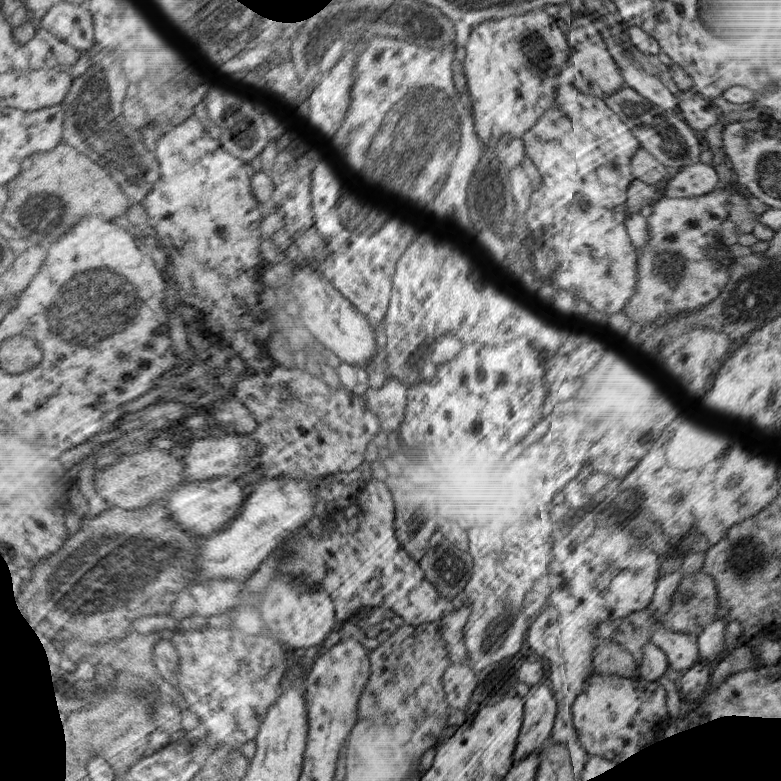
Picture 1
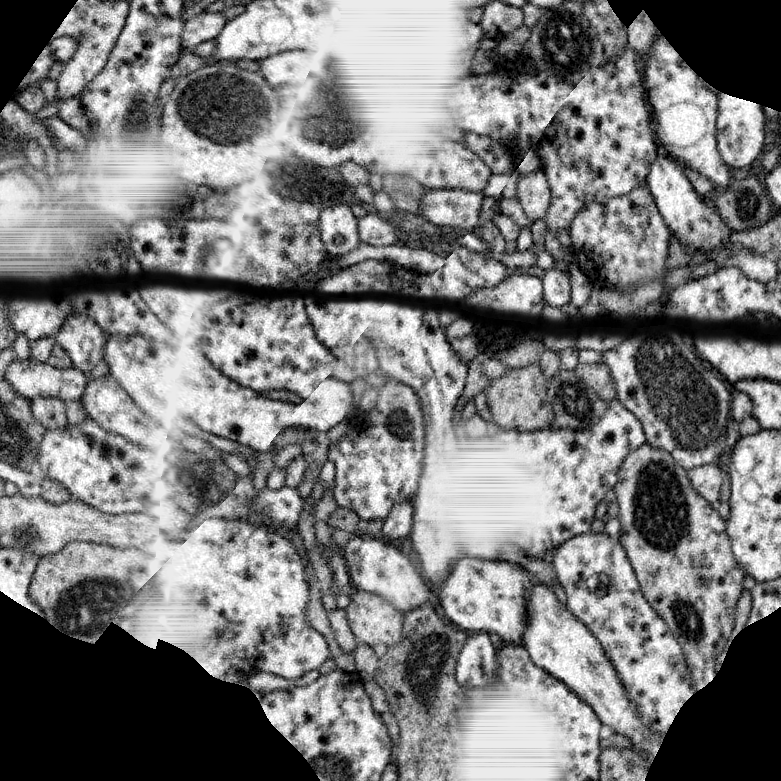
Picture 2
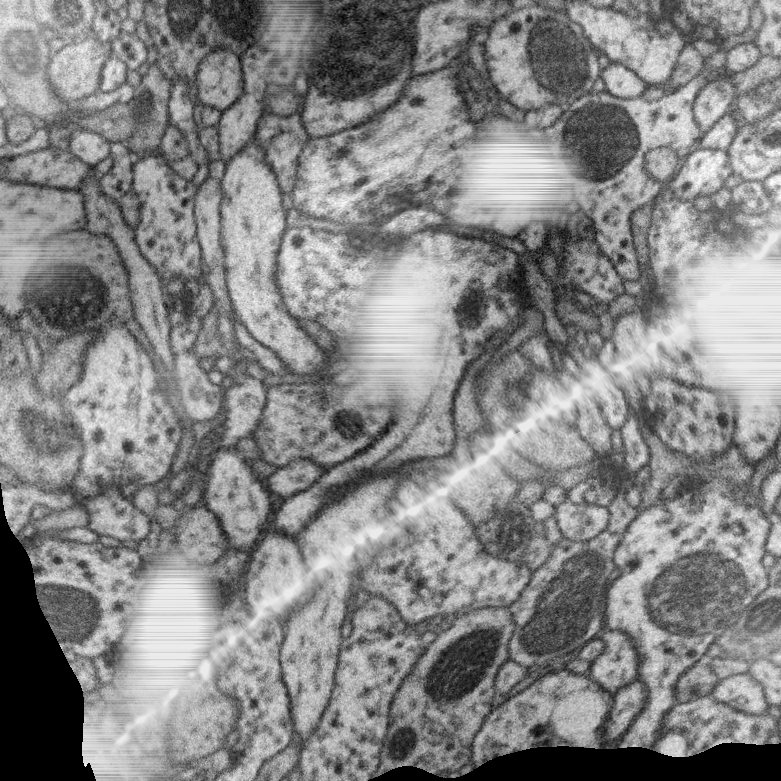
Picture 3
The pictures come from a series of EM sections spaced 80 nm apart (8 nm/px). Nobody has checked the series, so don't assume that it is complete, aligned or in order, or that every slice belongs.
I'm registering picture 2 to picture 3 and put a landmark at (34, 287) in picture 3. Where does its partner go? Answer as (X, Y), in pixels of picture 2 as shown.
(63, 625)

